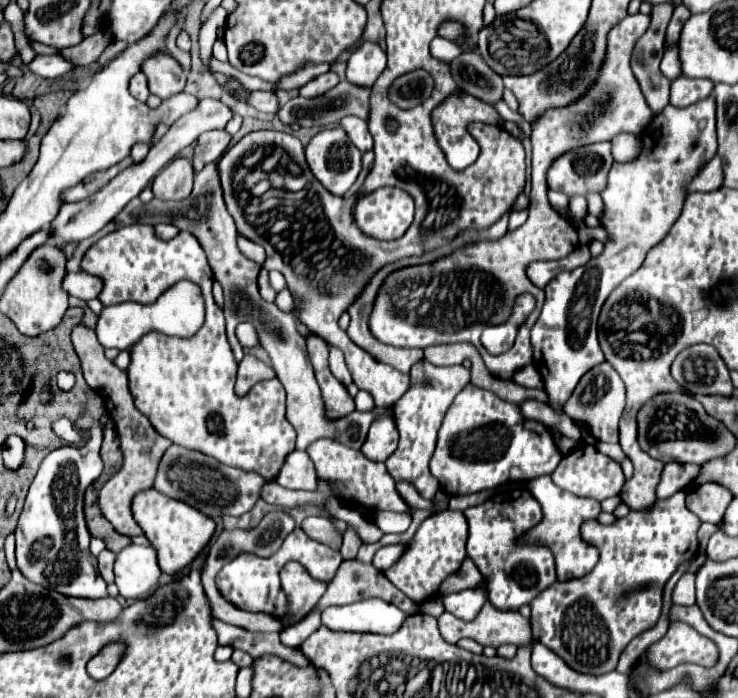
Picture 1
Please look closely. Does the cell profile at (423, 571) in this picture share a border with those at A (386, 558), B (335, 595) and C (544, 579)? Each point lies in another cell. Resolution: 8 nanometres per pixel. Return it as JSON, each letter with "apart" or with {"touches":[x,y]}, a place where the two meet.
{"A":{"touches":[396,560]},"B":{"touches":[399,589]},"C":{"touches":[468,532]}}

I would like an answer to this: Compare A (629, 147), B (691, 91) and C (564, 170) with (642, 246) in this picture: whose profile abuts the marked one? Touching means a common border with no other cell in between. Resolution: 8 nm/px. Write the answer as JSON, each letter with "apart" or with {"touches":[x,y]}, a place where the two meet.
{"A":{"touches":[637,153]},"B":{"touches":[690,104]},"C":{"touches":[607,177]}}

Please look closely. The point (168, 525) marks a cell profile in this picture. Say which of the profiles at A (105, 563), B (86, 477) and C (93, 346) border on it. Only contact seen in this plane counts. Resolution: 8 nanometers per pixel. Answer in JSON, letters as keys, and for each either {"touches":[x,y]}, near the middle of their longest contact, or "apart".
{"A":"apart","B":"apart","C":{"touches":[131,509]}}

